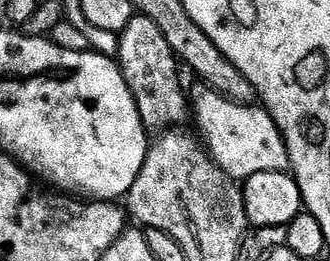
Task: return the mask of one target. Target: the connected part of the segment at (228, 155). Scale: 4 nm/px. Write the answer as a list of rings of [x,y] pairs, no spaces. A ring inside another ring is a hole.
[[[196,82],[195,88],[190,88],[189,103],[193,108],[193,123],[199,126],[198,134],[205,144],[210,156],[218,164],[219,168],[236,181],[245,181],[253,177],[253,173],[277,173],[278,171],[291,171],[291,158],[287,143],[283,139],[283,132],[273,121],[270,111],[259,105],[234,103],[232,99],[226,99],[217,94],[206,83]]]

